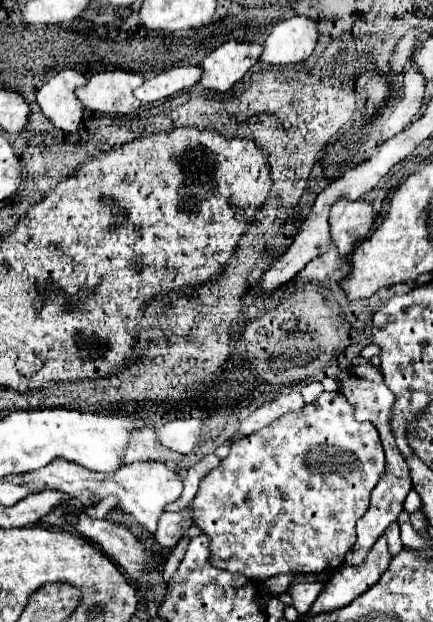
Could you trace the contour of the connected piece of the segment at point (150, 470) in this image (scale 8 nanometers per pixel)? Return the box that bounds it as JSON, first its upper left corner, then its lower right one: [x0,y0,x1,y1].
[19,458,183,534]

